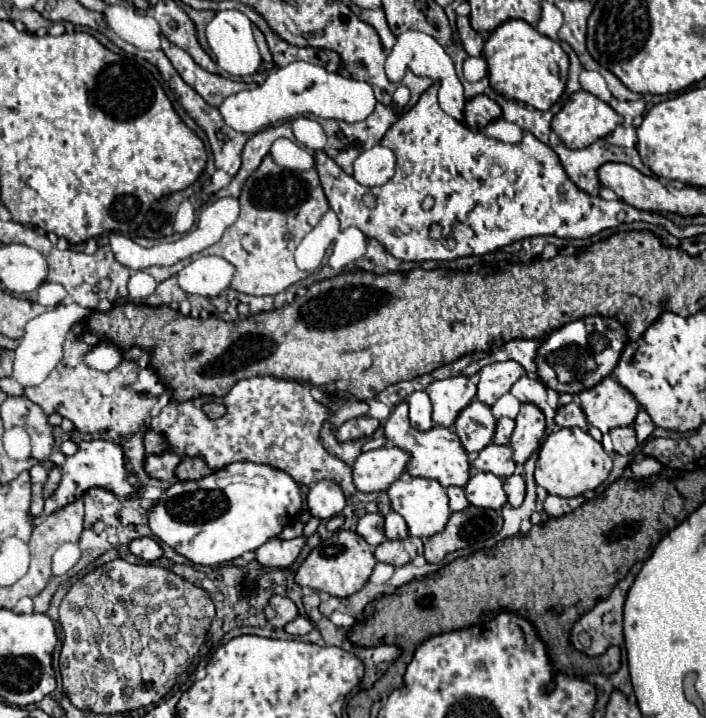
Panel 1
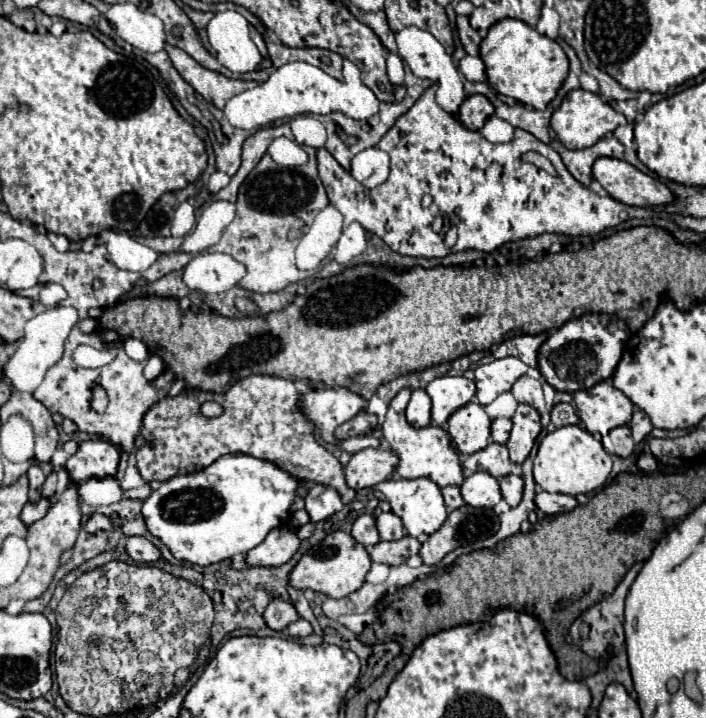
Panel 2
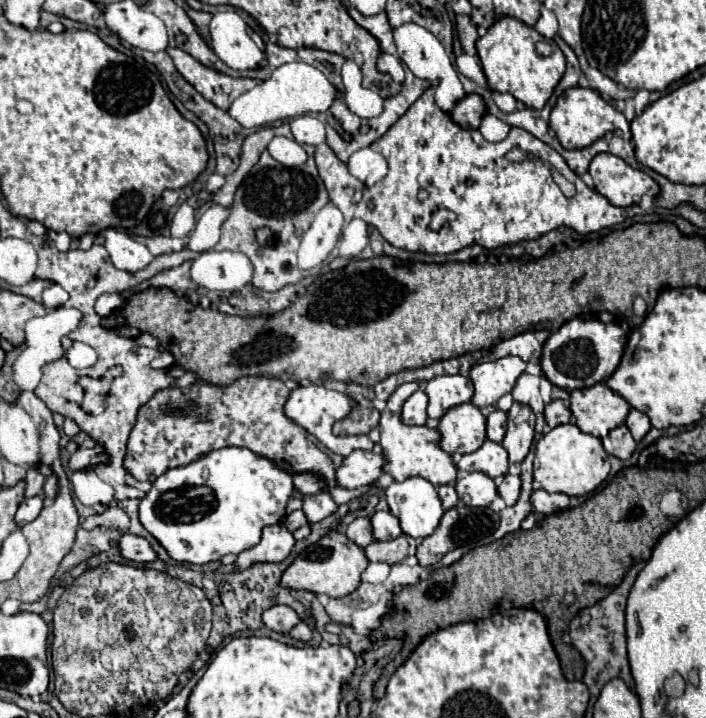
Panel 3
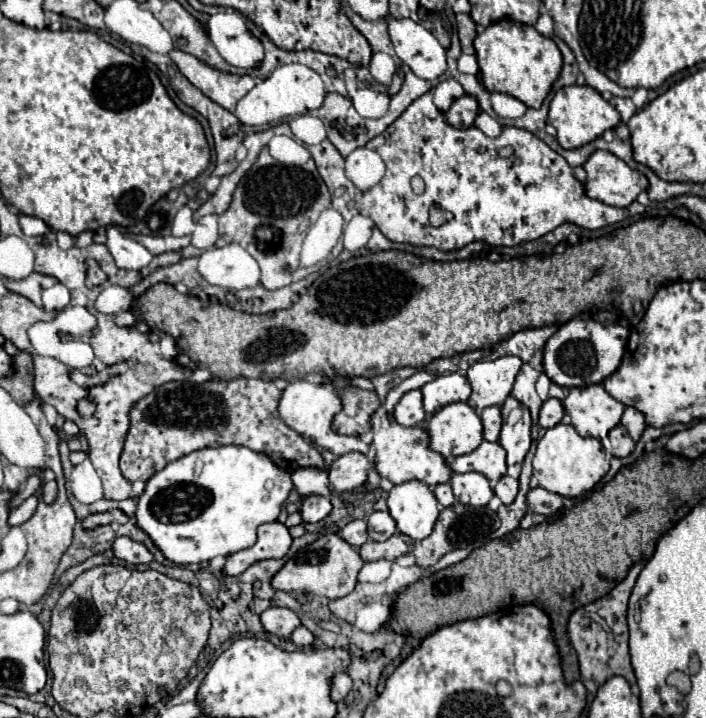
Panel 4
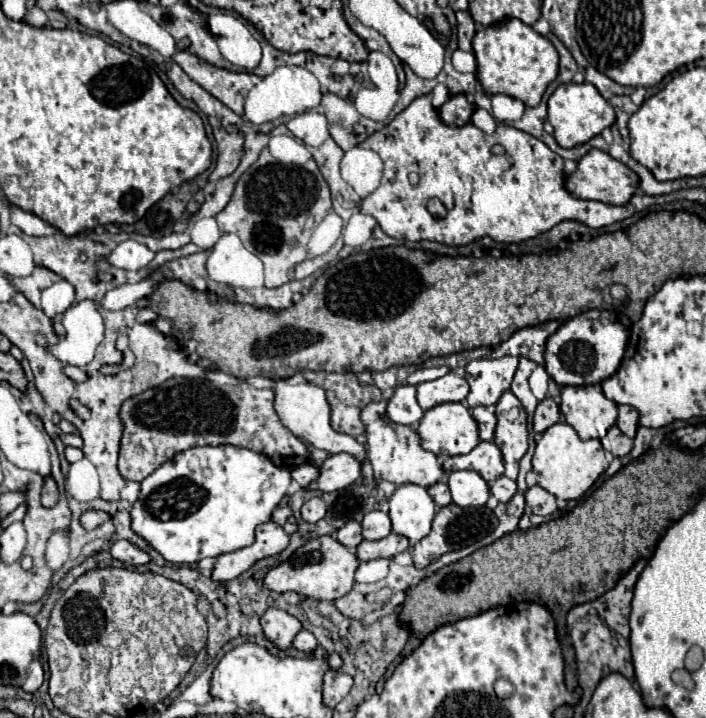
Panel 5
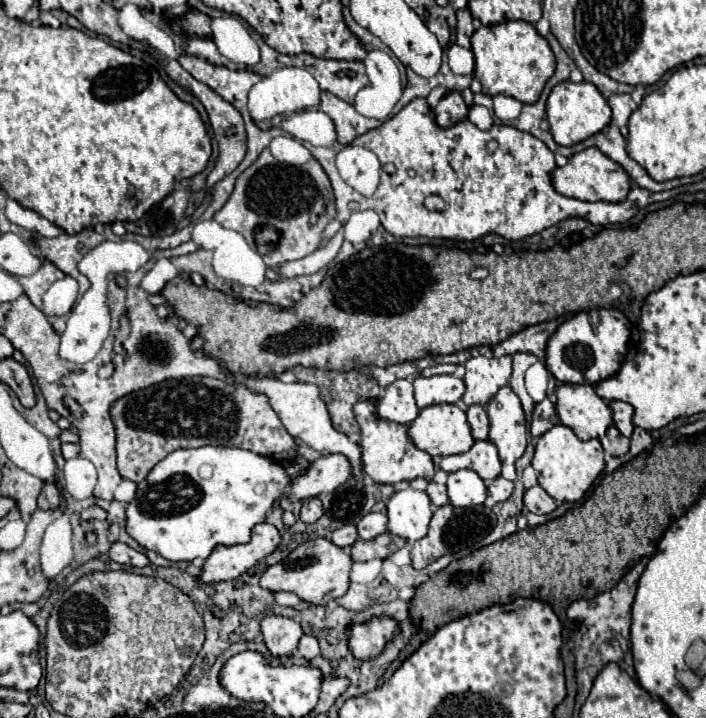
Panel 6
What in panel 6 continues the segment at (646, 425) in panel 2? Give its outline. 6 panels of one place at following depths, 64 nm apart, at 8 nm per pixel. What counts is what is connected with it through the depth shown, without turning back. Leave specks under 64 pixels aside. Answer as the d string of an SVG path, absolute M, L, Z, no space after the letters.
M610 402L610 408L614 412L614 424L616 428L624 434L624 436L632 436L632 430L634 430L634 408L630 404L624 404L624 402Z

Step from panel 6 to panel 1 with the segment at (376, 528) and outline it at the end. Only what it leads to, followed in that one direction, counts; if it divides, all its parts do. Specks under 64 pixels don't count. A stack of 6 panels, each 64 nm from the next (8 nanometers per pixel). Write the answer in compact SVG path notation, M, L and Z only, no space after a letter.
M390 510L390 512L384 516L384 520L386 520L386 524L384 524L384 534L386 534L388 540L404 540L404 538L408 538L406 520L404 520L398 512Z

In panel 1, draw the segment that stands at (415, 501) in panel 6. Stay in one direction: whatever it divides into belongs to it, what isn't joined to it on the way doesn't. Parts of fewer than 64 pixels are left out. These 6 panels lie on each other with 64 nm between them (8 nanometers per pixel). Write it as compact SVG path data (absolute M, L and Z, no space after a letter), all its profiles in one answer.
M428 478L396 480L396 484L392 484L392 488L388 488L388 496L392 502L392 510L398 512L406 520L408 532L418 538L424 538L424 536L430 538L430 536L442 532L452 514L452 510L448 506L446 488L442 488L436 480L428 480Z

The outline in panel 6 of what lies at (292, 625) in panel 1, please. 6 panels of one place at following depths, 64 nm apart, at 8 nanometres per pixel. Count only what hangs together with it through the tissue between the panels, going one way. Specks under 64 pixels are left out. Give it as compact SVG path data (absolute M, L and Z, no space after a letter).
M304 634L304 636L300 638L300 642L298 642L298 652L300 652L300 656L304 656L306 660L312 660L314 656L320 654L318 640L316 640L314 636L310 636L310 634Z

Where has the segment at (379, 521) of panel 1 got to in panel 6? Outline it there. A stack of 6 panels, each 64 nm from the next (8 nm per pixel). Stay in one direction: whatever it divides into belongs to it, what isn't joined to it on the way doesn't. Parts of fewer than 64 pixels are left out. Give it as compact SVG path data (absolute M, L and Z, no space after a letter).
M344 524L342 528L338 528L338 530L332 532L330 540L332 540L336 546L348 550L348 548L354 546L354 542L358 540L358 530L356 530L354 524Z

